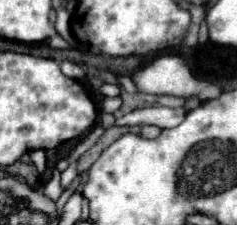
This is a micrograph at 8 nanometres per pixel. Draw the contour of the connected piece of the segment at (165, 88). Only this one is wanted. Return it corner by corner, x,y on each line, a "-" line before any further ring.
169,54
155,58
149,66
135,72
133,80
141,92
155,94
155,96
163,96
163,94
171,94
179,98
199,96
205,102
221,94
219,86
195,78
181,56
169,56

